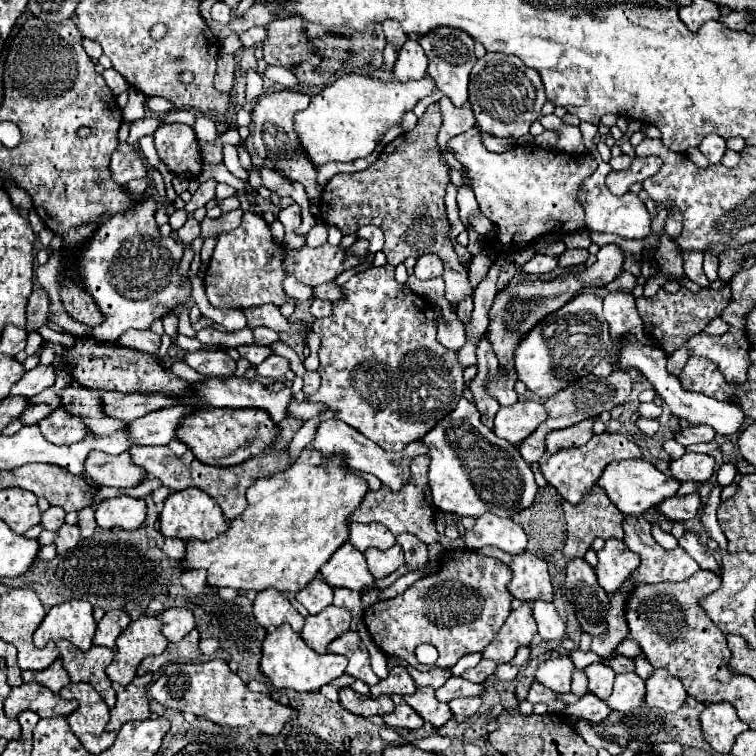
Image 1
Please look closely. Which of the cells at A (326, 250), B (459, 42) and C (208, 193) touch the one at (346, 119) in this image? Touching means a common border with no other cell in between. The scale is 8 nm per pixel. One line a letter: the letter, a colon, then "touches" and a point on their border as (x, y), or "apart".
A: apart
B: touches (432, 80)
C: apart

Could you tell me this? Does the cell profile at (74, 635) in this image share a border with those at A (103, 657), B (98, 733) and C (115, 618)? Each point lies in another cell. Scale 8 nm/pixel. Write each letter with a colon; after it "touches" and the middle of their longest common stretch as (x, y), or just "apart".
A: touches (74, 645)
B: apart
C: touches (94, 634)

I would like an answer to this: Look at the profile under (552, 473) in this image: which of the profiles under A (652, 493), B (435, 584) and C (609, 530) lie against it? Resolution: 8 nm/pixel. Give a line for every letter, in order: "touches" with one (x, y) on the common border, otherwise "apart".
A: touches (613, 461)
B: apart
C: touches (581, 499)

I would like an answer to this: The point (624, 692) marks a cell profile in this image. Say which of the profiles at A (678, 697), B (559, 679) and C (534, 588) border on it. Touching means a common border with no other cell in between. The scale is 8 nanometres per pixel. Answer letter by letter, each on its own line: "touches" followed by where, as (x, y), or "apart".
A: touches (643, 690)
B: apart
C: apart

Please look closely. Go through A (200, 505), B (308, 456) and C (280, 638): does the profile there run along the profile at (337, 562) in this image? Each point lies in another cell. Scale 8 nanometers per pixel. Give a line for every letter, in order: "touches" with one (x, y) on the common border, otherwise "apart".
A: apart
B: touches (329, 557)
C: apart

